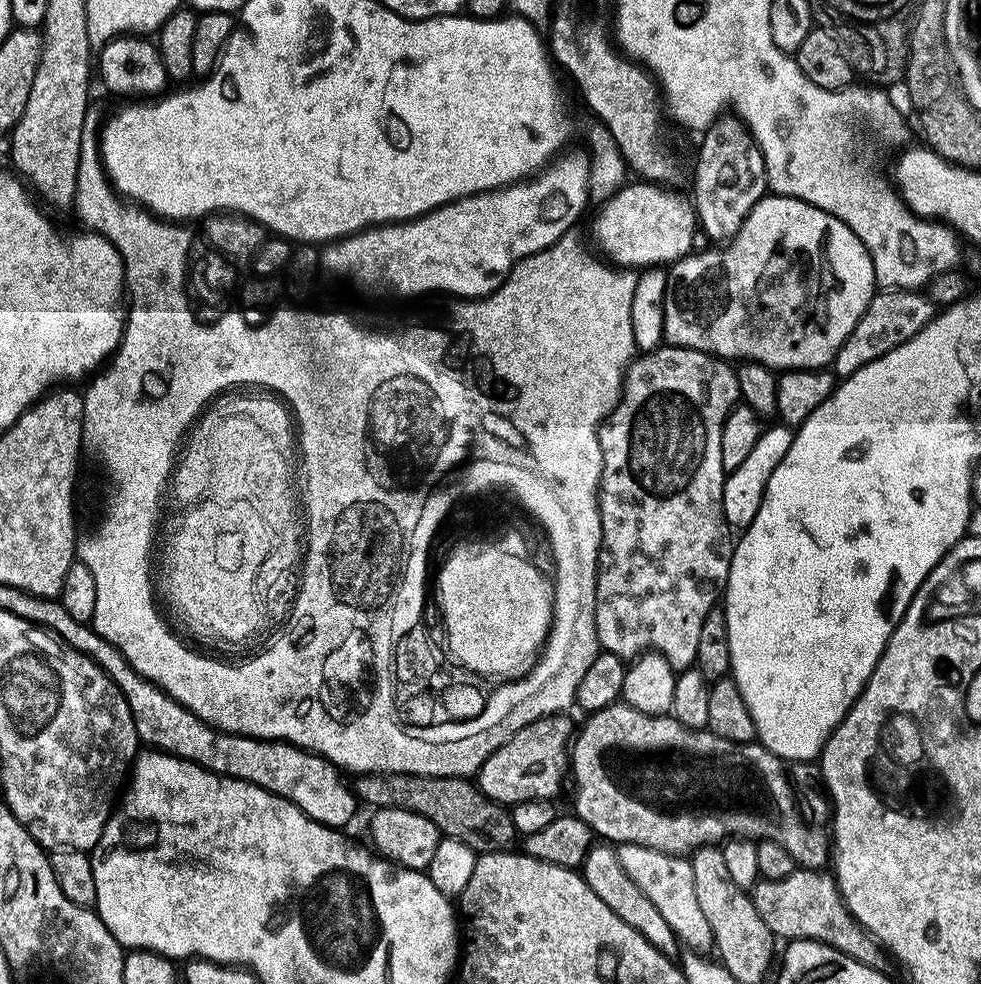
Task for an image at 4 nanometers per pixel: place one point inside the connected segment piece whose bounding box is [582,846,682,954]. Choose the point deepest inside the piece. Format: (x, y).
(604, 872)

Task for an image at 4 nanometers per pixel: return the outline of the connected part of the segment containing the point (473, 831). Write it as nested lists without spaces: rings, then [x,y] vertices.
[[[361,775],[354,791],[372,810],[410,810],[410,814],[422,814],[430,818],[434,826],[447,839],[457,840],[473,849],[477,854],[502,852],[517,843],[518,833],[512,813],[507,807],[486,800],[471,779],[451,780],[429,776],[365,776]]]

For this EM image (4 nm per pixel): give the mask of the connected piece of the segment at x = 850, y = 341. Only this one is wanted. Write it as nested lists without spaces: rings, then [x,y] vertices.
[[[884,290],[874,299],[864,317],[858,322],[854,334],[846,338],[834,361],[835,375],[841,381],[850,379],[858,370],[886,358],[894,350],[898,350],[928,325],[934,318],[934,305],[927,295],[916,290]]]

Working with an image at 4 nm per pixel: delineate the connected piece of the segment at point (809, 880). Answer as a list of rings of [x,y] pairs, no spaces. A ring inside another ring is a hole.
[[[797,870],[785,880],[761,879],[751,889],[752,902],[762,922],[780,942],[793,940],[816,940],[844,952],[847,956],[859,957],[864,948],[866,933],[848,913],[844,901],[840,899],[840,888],[831,875],[820,870]]]

